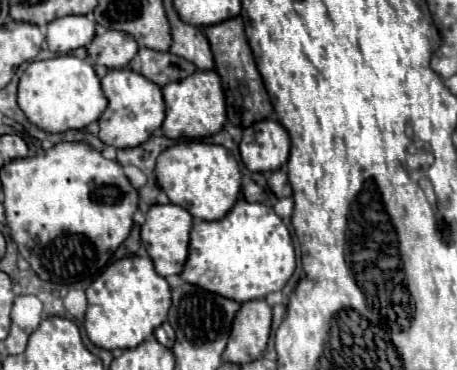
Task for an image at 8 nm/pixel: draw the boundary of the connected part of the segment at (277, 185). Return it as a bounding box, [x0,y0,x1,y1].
[269,170,291,198]

